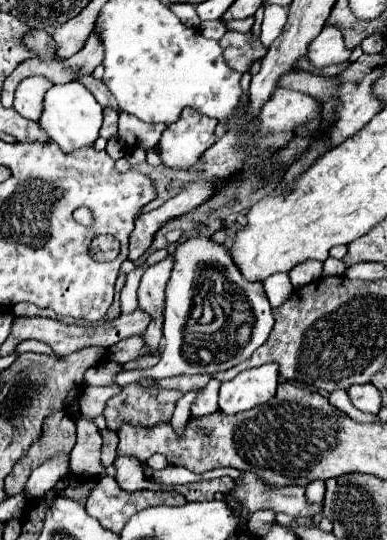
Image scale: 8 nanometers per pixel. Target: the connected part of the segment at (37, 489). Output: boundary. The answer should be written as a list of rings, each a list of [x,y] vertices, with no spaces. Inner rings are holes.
[[[51,456],[45,464],[31,472],[25,488],[25,500],[45,496],[61,478],[65,478],[65,474],[69,474],[69,456]]]

